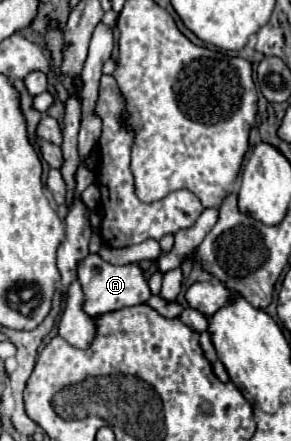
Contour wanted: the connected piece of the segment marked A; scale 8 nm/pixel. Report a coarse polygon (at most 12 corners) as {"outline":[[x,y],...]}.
{"outline":[[98,253],[78,263],[88,317],[150,299],[138,263]]}

